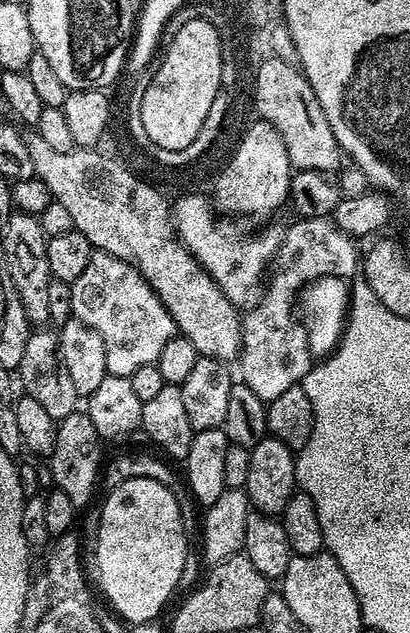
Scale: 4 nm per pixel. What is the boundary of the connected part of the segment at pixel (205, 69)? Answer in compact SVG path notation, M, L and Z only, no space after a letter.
M194 17L189 19L173 35L169 48L165 51L165 59L169 63L158 62L150 77L146 93L141 98L141 116L143 126L147 128L150 139L159 145L162 152L175 153L179 149L187 149L195 137L199 137L199 129L203 129L203 121L207 113L211 113L211 101L223 90L221 84L221 37L206 19Z

